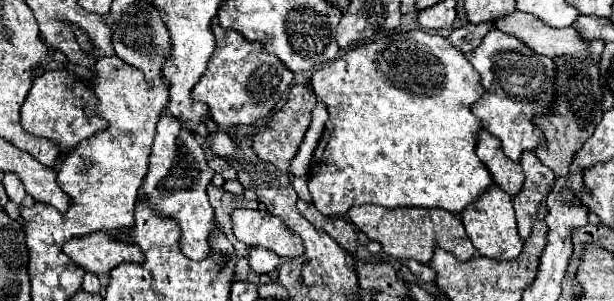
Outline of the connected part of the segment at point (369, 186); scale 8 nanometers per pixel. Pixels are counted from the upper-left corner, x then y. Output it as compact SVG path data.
M412 30L404 38L400 42L406 48L400 48L396 34L380 36L374 42L346 52L312 76L312 88L318 100L328 106L328 122L310 164L312 178L308 180L308 188L314 206L326 216L344 216L348 208L362 204L378 204L384 208L442 208L460 214L494 184L490 170L476 156L482 124L472 114L472 104L484 94L480 74L462 50L438 34Z

